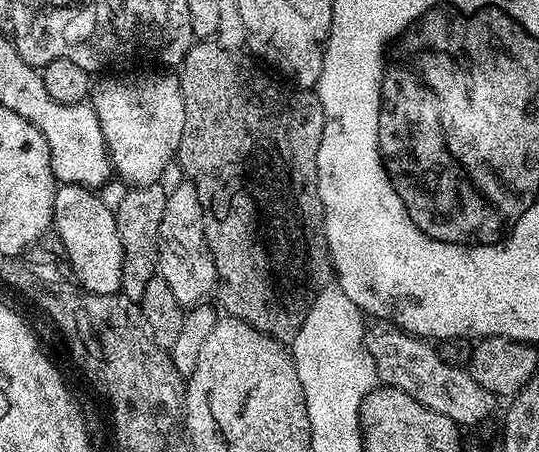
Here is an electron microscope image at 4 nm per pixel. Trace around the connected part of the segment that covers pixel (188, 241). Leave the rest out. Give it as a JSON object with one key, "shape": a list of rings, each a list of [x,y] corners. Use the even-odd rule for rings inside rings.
{"shape":[[[182,182],[168,192],[160,227],[158,275],[166,282],[166,286],[170,286],[174,298],[178,298],[186,310],[205,303],[209,299],[208,295],[217,291],[216,267],[206,238],[204,207],[198,199],[198,190],[190,182]]]}

